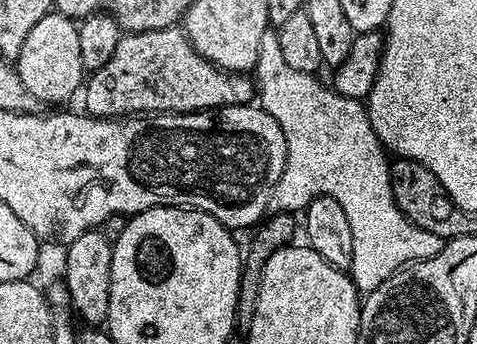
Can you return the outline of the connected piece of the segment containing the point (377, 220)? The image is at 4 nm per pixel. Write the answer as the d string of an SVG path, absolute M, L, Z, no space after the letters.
M269 31L262 37L258 51L258 63L254 70L254 85L258 90L259 108L265 109L282 127L286 139L286 167L272 192L271 212L299 214L313 195L327 195L342 203L346 219L350 219L350 231L354 231L354 259L350 276L361 294L373 293L386 279L390 279L413 261L425 261L442 251L444 241L425 229L419 229L402 215L392 194L392 174L386 150L368 118L364 101L355 101L320 82L319 76L306 71L294 71L282 55L279 36Z

